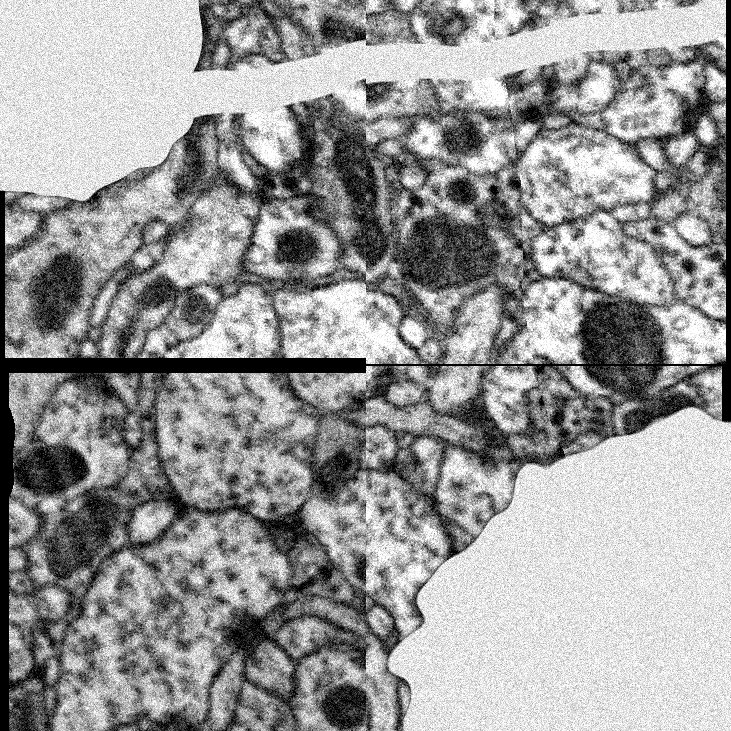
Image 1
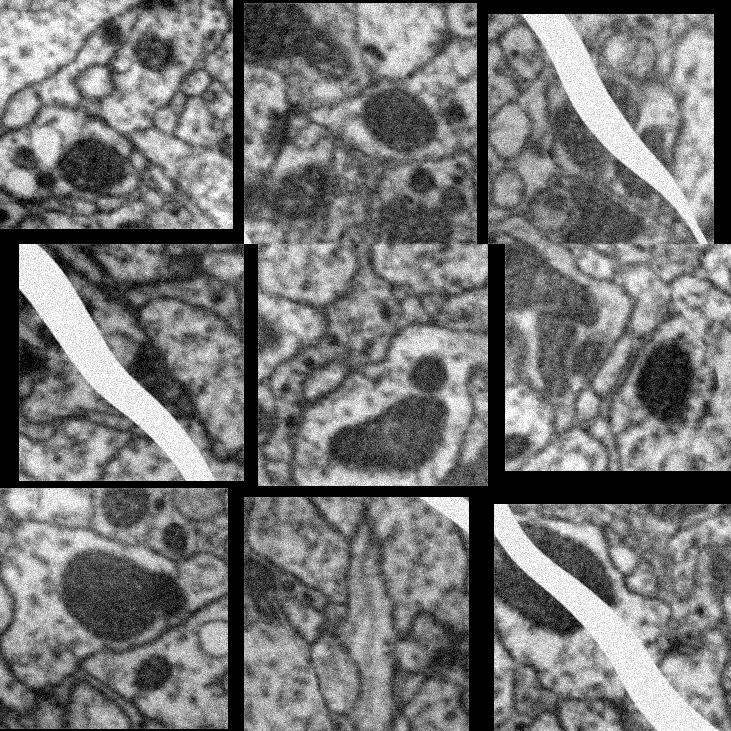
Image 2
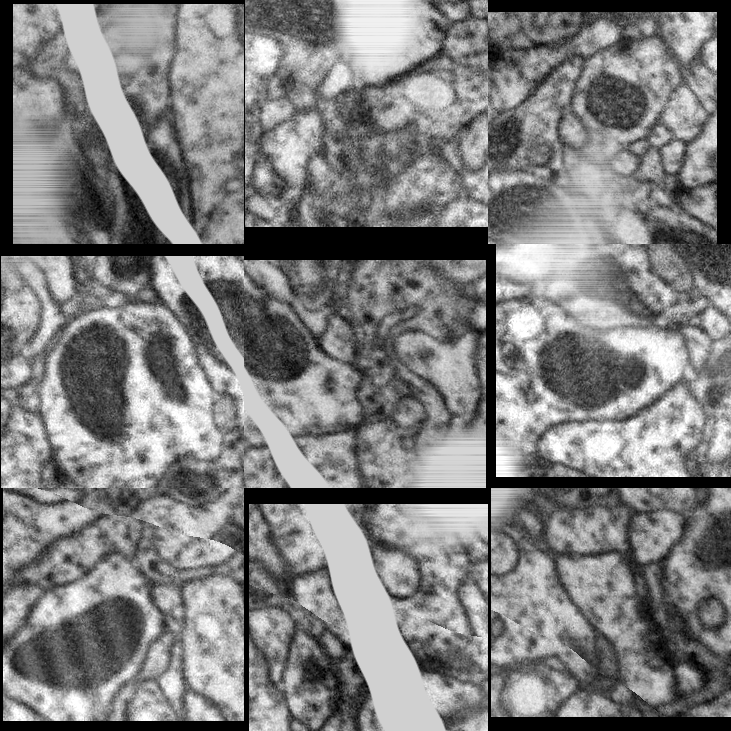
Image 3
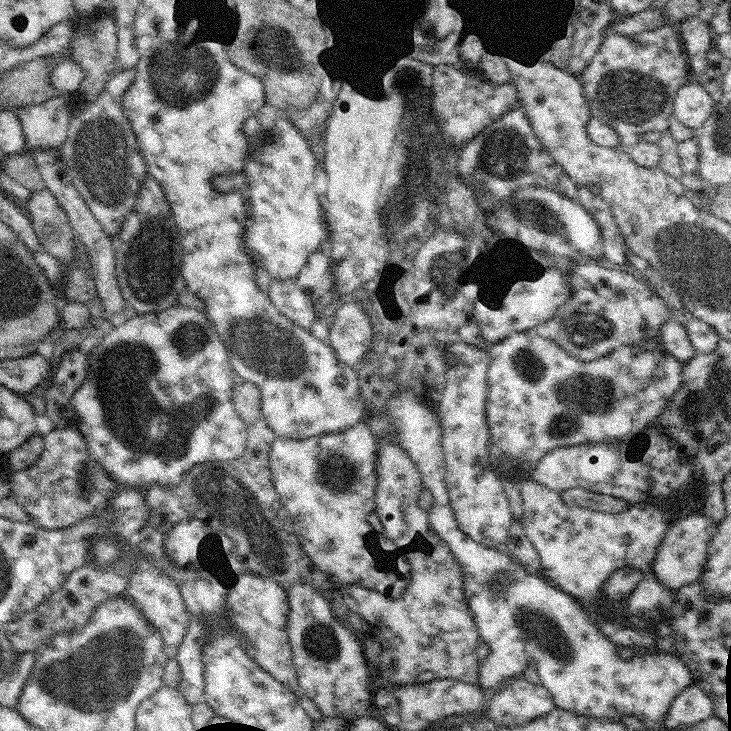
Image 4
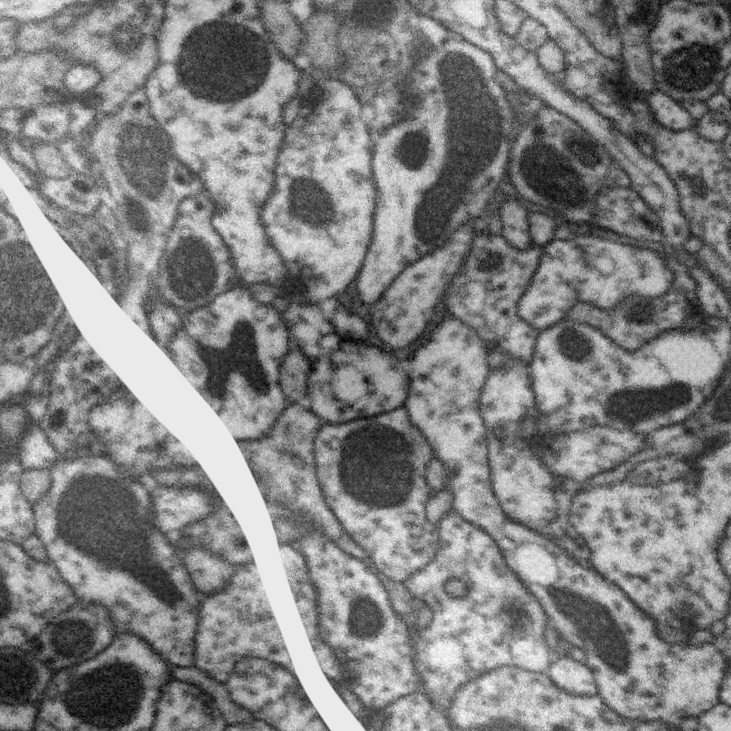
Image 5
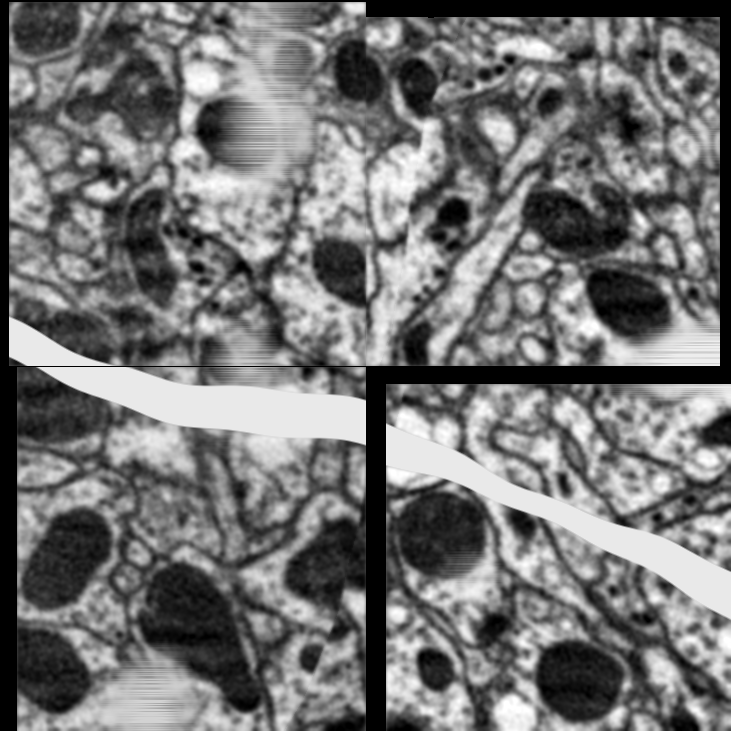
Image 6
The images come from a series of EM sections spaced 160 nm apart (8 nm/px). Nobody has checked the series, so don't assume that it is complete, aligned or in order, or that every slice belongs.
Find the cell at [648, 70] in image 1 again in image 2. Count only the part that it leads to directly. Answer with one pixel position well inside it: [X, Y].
[173, 37]

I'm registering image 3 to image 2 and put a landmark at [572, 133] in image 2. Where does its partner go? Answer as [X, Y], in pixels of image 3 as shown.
[78, 111]

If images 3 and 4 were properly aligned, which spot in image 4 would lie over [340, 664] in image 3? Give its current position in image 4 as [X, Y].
[359, 642]

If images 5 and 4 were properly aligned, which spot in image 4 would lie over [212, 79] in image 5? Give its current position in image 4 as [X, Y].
[170, 88]

